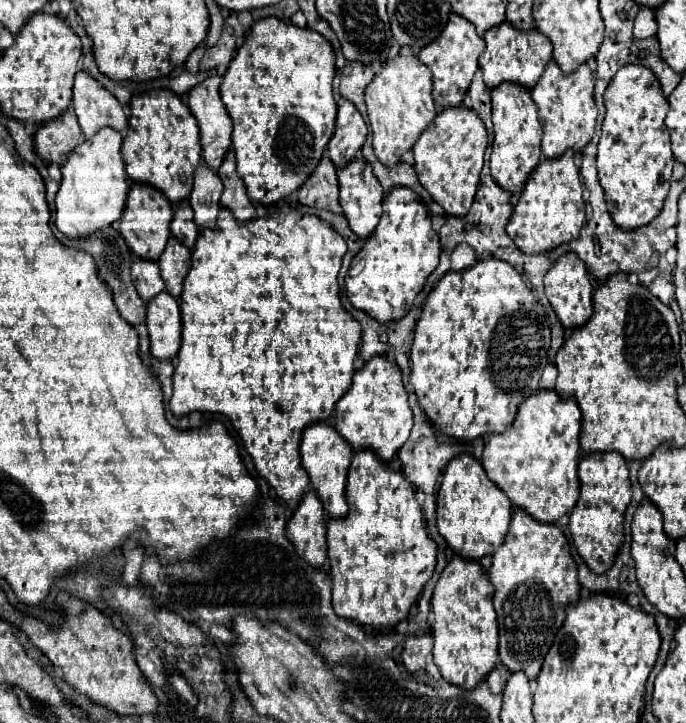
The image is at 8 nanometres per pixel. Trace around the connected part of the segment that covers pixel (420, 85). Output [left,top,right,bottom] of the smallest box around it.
[366,53,436,167]

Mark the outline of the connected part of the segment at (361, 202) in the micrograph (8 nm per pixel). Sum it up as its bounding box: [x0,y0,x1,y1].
[338,159,384,239]

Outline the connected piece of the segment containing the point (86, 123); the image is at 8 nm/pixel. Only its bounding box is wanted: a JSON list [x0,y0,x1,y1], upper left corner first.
[72,71,128,139]

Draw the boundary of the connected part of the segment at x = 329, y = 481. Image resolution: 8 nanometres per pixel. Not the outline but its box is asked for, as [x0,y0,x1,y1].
[300,423,352,517]

